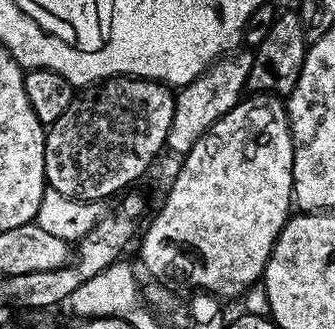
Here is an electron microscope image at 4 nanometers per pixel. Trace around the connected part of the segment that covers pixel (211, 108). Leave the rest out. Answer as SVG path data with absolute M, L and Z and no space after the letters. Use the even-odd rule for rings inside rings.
M237 48L216 59L207 70L203 70L190 84L181 87L175 93L174 119L171 120L170 132L167 133L165 142L169 151L178 153L178 156L187 154L194 144L203 139L218 119L241 101L253 64L253 51L248 48Z

